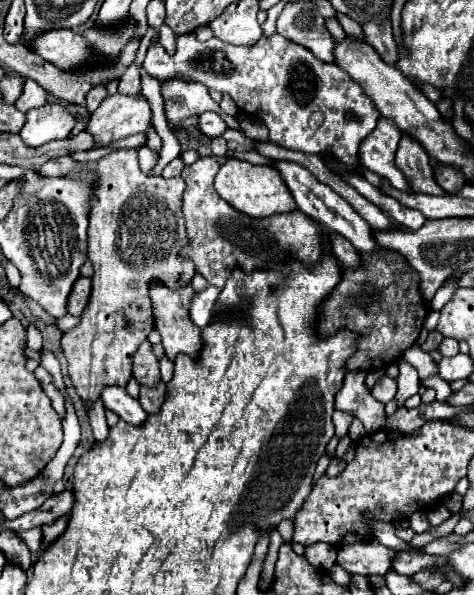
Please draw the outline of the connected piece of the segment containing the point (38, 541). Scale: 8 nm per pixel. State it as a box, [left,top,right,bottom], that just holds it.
[22,528,42,552]

